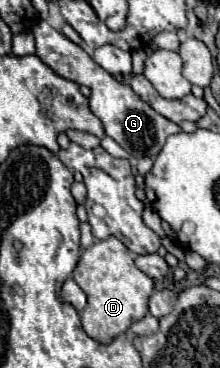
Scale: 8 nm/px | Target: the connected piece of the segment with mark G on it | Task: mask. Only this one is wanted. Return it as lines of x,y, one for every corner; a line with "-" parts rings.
41,20
33,28
33,36
37,42
35,54
39,54
47,66
51,66
59,76
91,88
89,104
91,104
93,114
101,120
105,134
109,138
113,138
115,142
119,142
131,156
155,158
159,154
159,150
163,148
167,136
181,132
181,128
177,124
163,118
147,102
143,102
139,98
139,94
135,94
135,90
131,90
129,84
119,82
119,80
115,80
115,76
107,74
107,70
103,70
79,44
71,42
65,34
57,32
45,20

